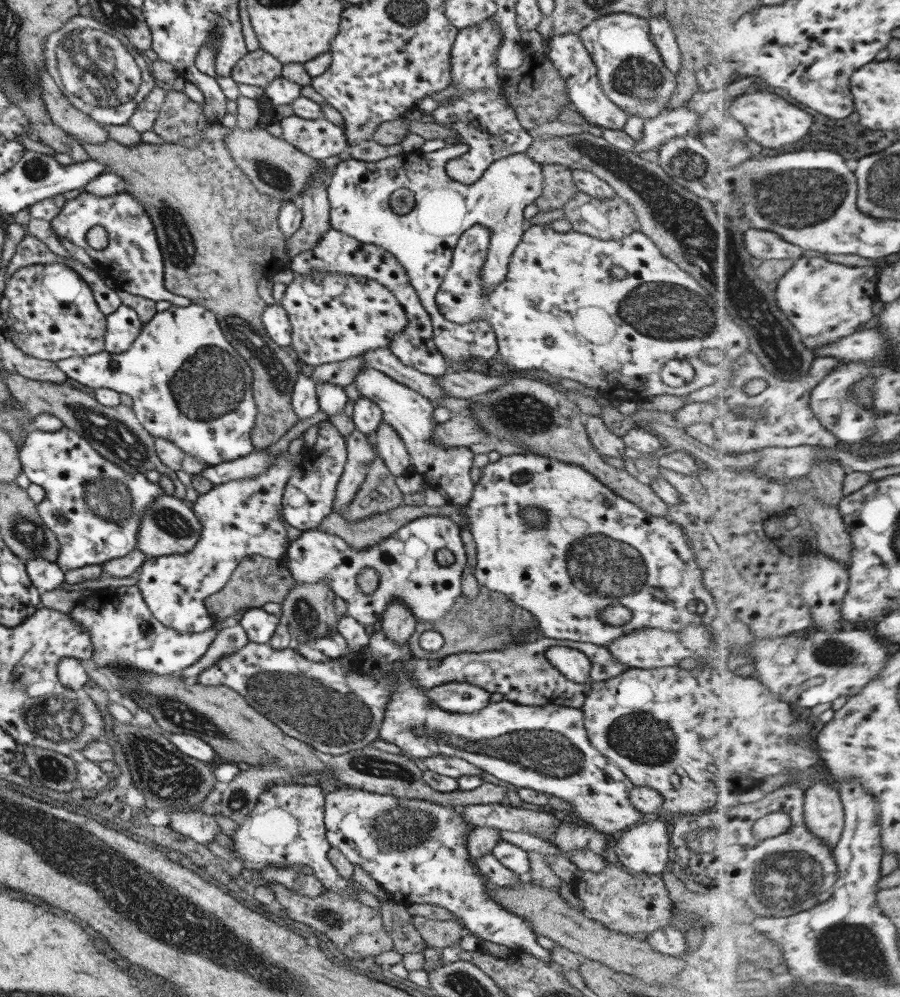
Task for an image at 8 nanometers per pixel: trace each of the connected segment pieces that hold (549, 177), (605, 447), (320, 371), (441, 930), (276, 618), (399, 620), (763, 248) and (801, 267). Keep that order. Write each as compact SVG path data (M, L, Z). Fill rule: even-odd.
M560 164L542 165L542 176L544 176L544 188L542 192L542 206L538 206L539 212L562 209L563 206L576 195L577 190L572 180L571 169ZM548 198L550 206L544 206Z
M588 414L588 423L585 427L587 435L593 447L599 452L600 456L610 456L610 458L618 458L624 452L625 444L622 438L614 435L604 425L602 418L597 414Z
M359 356L348 358L340 362L322 363L315 366L310 378L316 383L331 382L338 386L352 384L360 369L368 367L365 360Z
M414 916L412 920L414 929L420 933L420 937L422 937L428 947L443 949L447 946L452 946L453 944L459 943L465 934L463 925L458 921L428 919L423 916Z
M252 608L244 613L239 624L246 631L250 641L266 644L273 638L281 619L279 614L270 614L262 608Z
M392 601L386 608L379 625L383 633L399 644L409 644L409 638L414 634L417 626L411 610L402 601Z
M756 228L747 229L746 244L748 250L762 260L772 260L772 258L796 258L800 260L804 256L801 246L792 244L784 240L783 236L770 230L760 230Z
M802 258L780 280L778 302L802 333L804 343L816 351L857 333L858 328L874 318L872 306L880 298L881 269L882 266L852 267L824 258Z

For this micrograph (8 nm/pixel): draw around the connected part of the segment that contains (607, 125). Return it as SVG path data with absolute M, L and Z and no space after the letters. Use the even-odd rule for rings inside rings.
M569 32L568 34L555 35L549 39L547 57L552 60L554 67L560 73L560 77L566 81L568 97L574 105L574 110L586 119L584 129L589 125L593 125L601 129L624 130L624 123L628 120L628 114L616 104L613 104L602 91L602 87L598 83L596 65L588 55L586 47L582 45L578 33Z

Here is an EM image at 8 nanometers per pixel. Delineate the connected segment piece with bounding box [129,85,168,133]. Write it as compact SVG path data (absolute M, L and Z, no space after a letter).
M157 85L142 102L139 102L137 110L130 118L129 126L139 133L154 130L154 124L158 120L158 114L165 101L168 89Z

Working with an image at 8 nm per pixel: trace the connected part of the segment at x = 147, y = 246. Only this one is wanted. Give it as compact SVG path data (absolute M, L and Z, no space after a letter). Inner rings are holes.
M82 190L77 198L66 201L62 210L51 220L51 225L58 238L66 238L67 241L79 246L84 253L88 253L103 268L107 276L113 279L117 288L142 298L149 298L154 302L168 300L168 302L176 306L190 306L193 303L189 298L172 294L165 287L163 258L156 233L154 232L154 225L141 202L138 202L138 199L134 199L131 195L121 193L108 197L98 197ZM93 226L102 227L108 232L108 246L104 250L92 250L88 246L87 232Z

